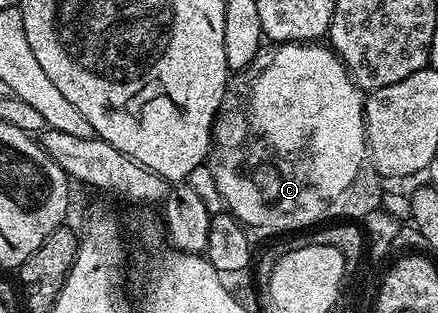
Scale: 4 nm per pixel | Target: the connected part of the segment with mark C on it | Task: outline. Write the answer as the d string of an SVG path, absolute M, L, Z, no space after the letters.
M283 42L262 45L255 60L230 77L213 121L213 141L209 144L207 164L211 168L211 176L215 176L215 188L219 188L219 196L225 201L225 210L234 214L245 228L256 228L257 234L263 234L267 240L290 232L301 232L318 224L329 224L334 220L361 220L381 205L383 182L373 161L369 159L369 145L365 139L365 98L341 59L325 44Z

